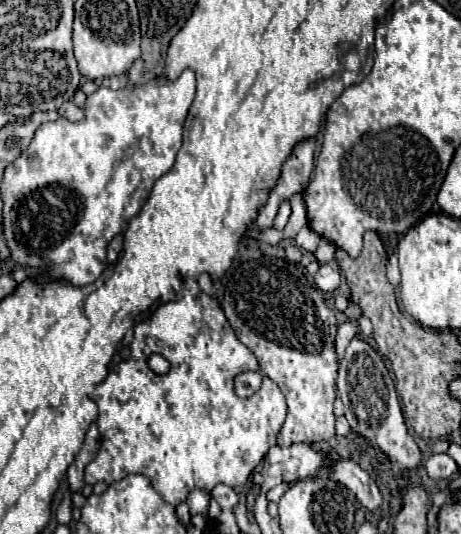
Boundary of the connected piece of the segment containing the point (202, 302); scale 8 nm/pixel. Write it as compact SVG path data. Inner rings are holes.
M189 276L189 278L183 282L183 290L181 290L181 298L179 298L179 300L171 300L171 302L161 304L161 306L155 310L153 316L149 316L147 320L143 320L143 322L139 322L139 324L135 326L135 336L133 336L133 342L131 342L131 358L125 360L125 362L121 362L121 364L117 364L117 366L109 372L109 376L107 376L101 384L95 386L91 398L93 398L93 402L99 406L97 426L99 426L99 434L101 434L101 448L99 448L95 460L85 466L85 476L83 476L85 484L95 484L95 482L107 482L107 484L111 484L111 482L123 480L127 474L143 474L143 476L147 476L147 478L151 480L153 488L161 494L161 498L163 498L165 502L173 504L173 506L177 506L179 502L183 502L183 500L187 498L187 494L189 494L193 488L201 488L201 490L211 492L213 486L217 486L217 484L227 484L227 486L233 486L233 488L243 486L243 484L247 482L249 474L255 470L255 466L263 460L263 456L267 454L267 450L277 444L277 434L279 434L281 424L285 422L285 416L287 416L285 396L281 394L279 386L277 386L271 378L267 378L267 376L263 378L263 384L261 384L261 388L255 392L255 396L251 396L251 398L239 398L239 396L235 394L235 390L233 390L233 380L235 380L237 374L247 372L247 370L259 370L259 362L257 362L255 354L253 354L245 344L241 344L241 342L237 340L237 336L233 334L233 328L229 326L229 322L227 322L227 318L225 318L225 314L223 314L219 302L217 302L217 298L205 294L205 292L199 288L197 280L195 280L193 276ZM151 354L161 354L161 356L165 356L165 358L169 360L171 370L169 370L165 376L157 376L157 374L147 366L147 360L149 360Z

